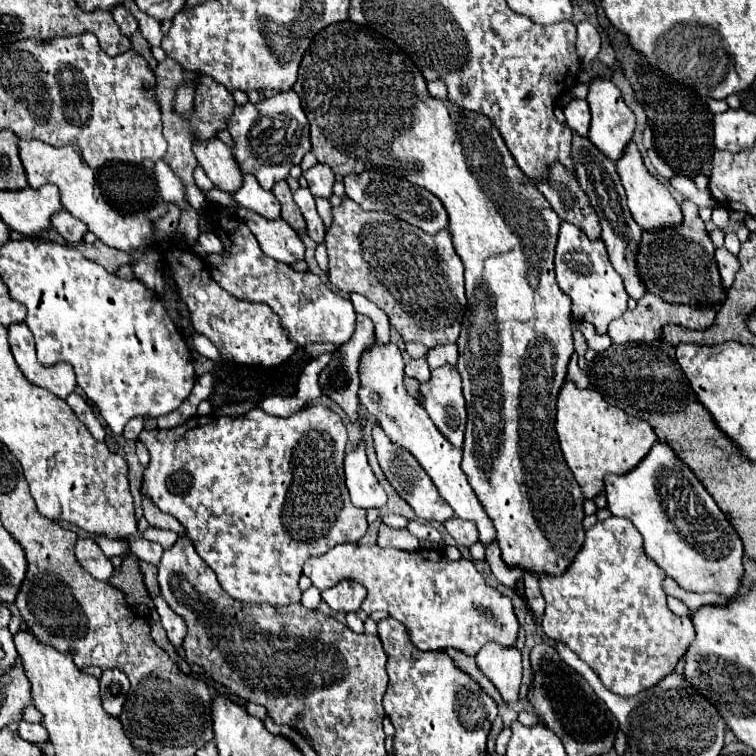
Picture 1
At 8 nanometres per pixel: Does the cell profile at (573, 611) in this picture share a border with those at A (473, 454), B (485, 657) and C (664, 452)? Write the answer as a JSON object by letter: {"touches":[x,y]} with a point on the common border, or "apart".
{"A":{"touches":[571,561]},"B":"apart","C":{"touches":[642,542]}}

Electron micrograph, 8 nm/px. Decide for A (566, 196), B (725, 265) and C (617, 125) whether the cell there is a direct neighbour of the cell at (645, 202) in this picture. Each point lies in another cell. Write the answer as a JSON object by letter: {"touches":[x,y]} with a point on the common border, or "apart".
{"A":"apart","B":"apart","C":{"touches":[623,151]}}

